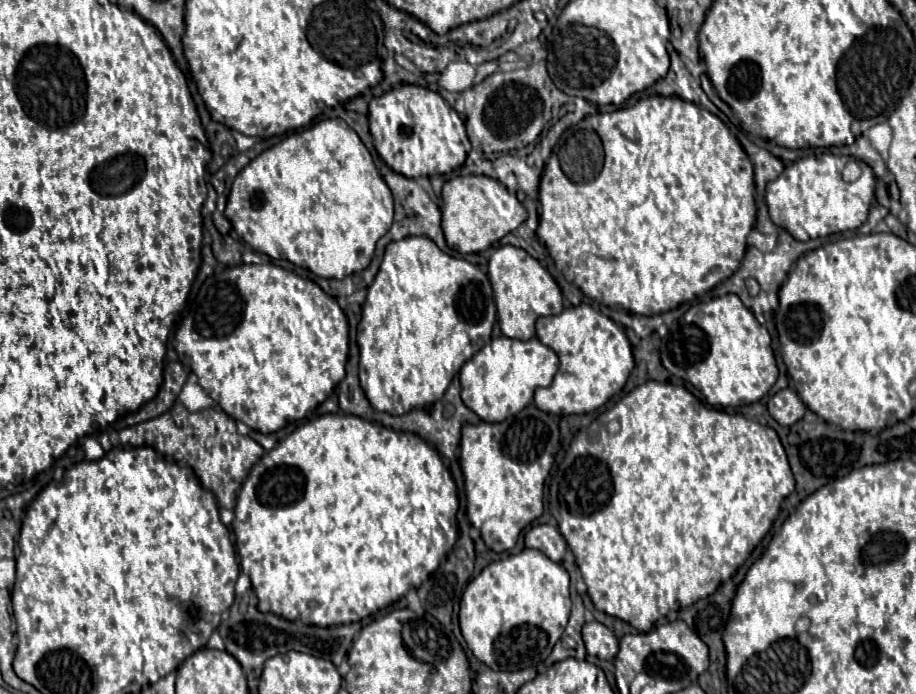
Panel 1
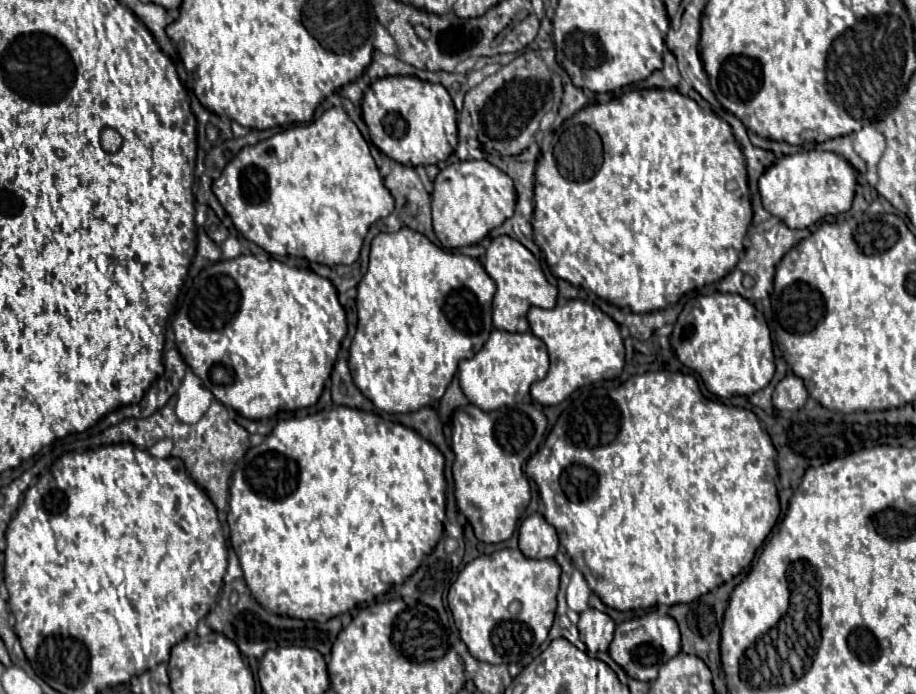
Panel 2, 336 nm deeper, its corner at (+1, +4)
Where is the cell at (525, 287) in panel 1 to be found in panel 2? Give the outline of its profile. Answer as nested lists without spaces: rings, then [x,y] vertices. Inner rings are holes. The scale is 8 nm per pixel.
[[[509,235],[495,237],[491,245],[487,247],[485,255],[485,271],[495,281],[497,291],[493,299],[493,325],[497,329],[509,331],[509,333],[521,333],[529,331],[527,323],[527,311],[529,307],[537,305],[541,309],[551,309],[557,303],[557,287],[553,287],[541,269],[541,263],[535,259],[535,255],[523,247],[519,241],[511,239]]]

